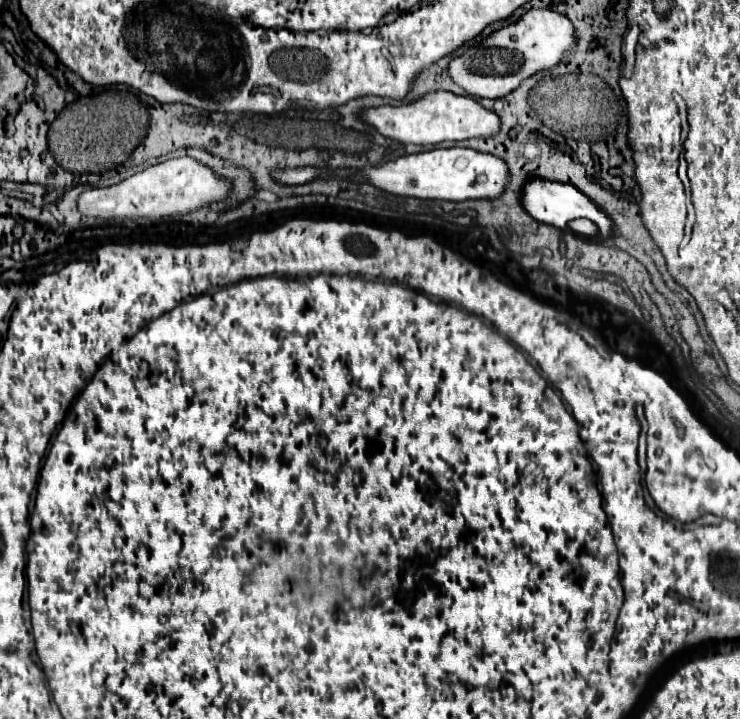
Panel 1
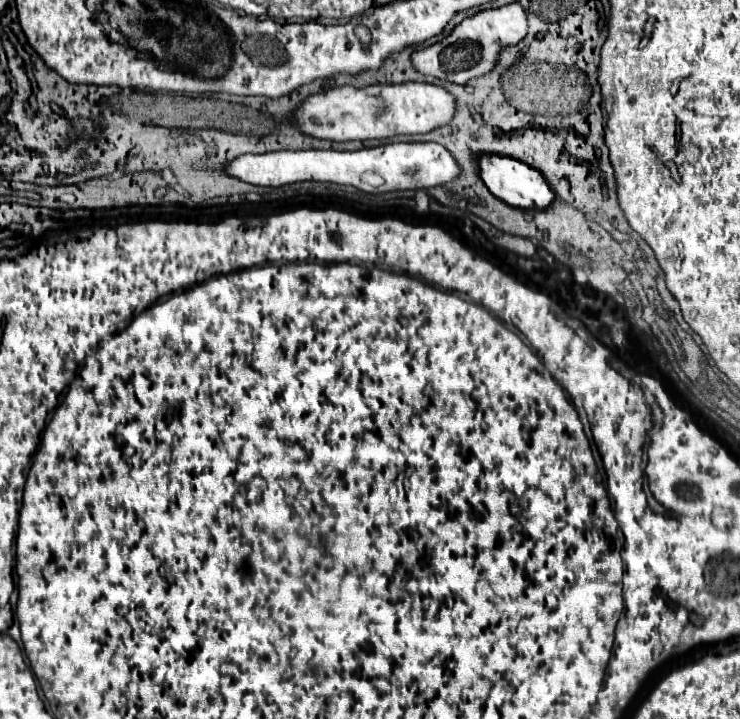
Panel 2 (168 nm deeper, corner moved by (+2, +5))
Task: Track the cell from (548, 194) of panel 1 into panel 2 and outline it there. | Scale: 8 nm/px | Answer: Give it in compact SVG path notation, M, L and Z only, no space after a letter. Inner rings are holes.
M481 154L477 158L477 168L479 168L479 176L483 184L489 186L489 192L493 192L499 200L503 200L509 206L523 208L523 210L529 210L529 208L543 210L555 200L555 194L549 190L549 184L545 182L545 178L541 178L537 170L531 170L529 166L525 166L523 162L517 162L515 158L505 158L497 154Z

